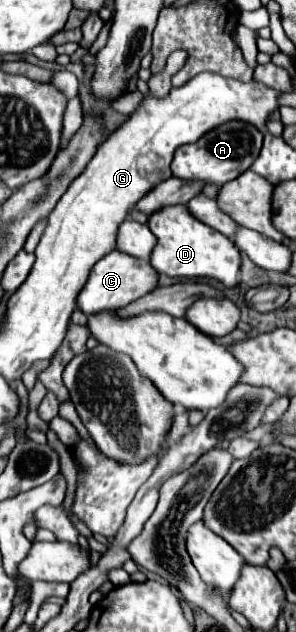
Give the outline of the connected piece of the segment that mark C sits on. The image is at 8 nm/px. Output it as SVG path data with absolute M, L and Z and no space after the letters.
M113 250L105 254L91 270L89 282L83 286L83 290L77 296L77 308L81 308L87 316L101 312L101 310L119 310L121 306L127 306L129 302L149 294L157 288L159 274L153 270L153 266L141 258L133 258L129 254L121 254L119 250Z

